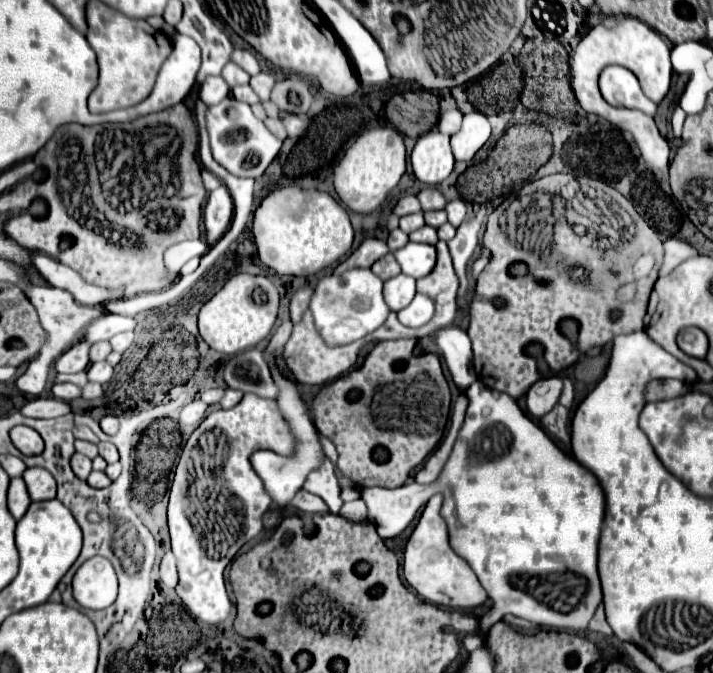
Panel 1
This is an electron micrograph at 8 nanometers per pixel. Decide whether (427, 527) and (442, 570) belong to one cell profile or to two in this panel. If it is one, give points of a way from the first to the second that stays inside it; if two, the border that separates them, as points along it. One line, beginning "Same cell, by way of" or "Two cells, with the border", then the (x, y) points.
Same cell, by way of (426, 550)

